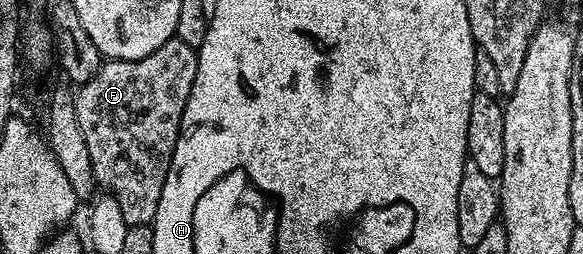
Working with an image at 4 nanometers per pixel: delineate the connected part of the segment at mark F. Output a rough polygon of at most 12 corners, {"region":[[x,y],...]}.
{"region":[[198,49],[105,60],[73,116],[93,179],[152,225]]}

